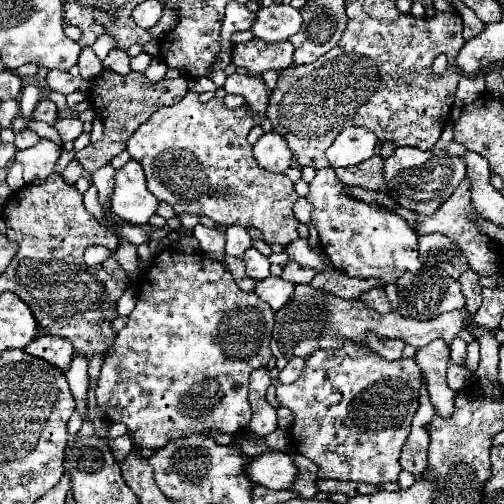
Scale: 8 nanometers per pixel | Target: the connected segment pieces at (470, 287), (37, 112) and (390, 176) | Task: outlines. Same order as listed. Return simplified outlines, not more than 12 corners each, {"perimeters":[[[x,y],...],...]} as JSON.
{"perimeters":[[[472,269],[460,275],[462,293],[468,299],[470,317],[480,307],[480,275]],[[50,99],[34,109],[34,119],[54,125],[58,109]],[[398,147],[384,161],[400,207],[434,215],[466,177],[462,157]]]}

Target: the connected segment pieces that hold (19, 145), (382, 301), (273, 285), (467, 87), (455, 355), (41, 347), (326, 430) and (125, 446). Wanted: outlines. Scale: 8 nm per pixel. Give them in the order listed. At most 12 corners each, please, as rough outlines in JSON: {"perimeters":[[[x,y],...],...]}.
{"perimeters":[[[34,131],[16,133],[16,149],[28,149],[40,141]],[[370,289],[360,295],[378,313],[392,311],[384,289]],[[272,275],[254,293],[278,311],[292,297],[292,283]],[[462,77],[456,105],[476,101],[486,91],[484,77]],[[466,341],[450,343],[450,359],[456,365],[466,361]],[[38,337],[24,347],[32,357],[44,359],[64,375],[72,363],[68,339]],[[344,343],[292,385],[320,479],[386,483],[418,409],[414,359]],[[128,435],[108,441],[114,459],[120,463],[132,453]]]}

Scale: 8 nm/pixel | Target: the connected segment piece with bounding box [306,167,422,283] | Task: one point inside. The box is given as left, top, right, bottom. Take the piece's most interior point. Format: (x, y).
(361, 240)

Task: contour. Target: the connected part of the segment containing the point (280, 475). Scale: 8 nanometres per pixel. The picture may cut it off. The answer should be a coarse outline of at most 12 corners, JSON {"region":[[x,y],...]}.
{"region":[[262,453],[246,471],[268,489],[292,489],[300,473],[288,453]]}

